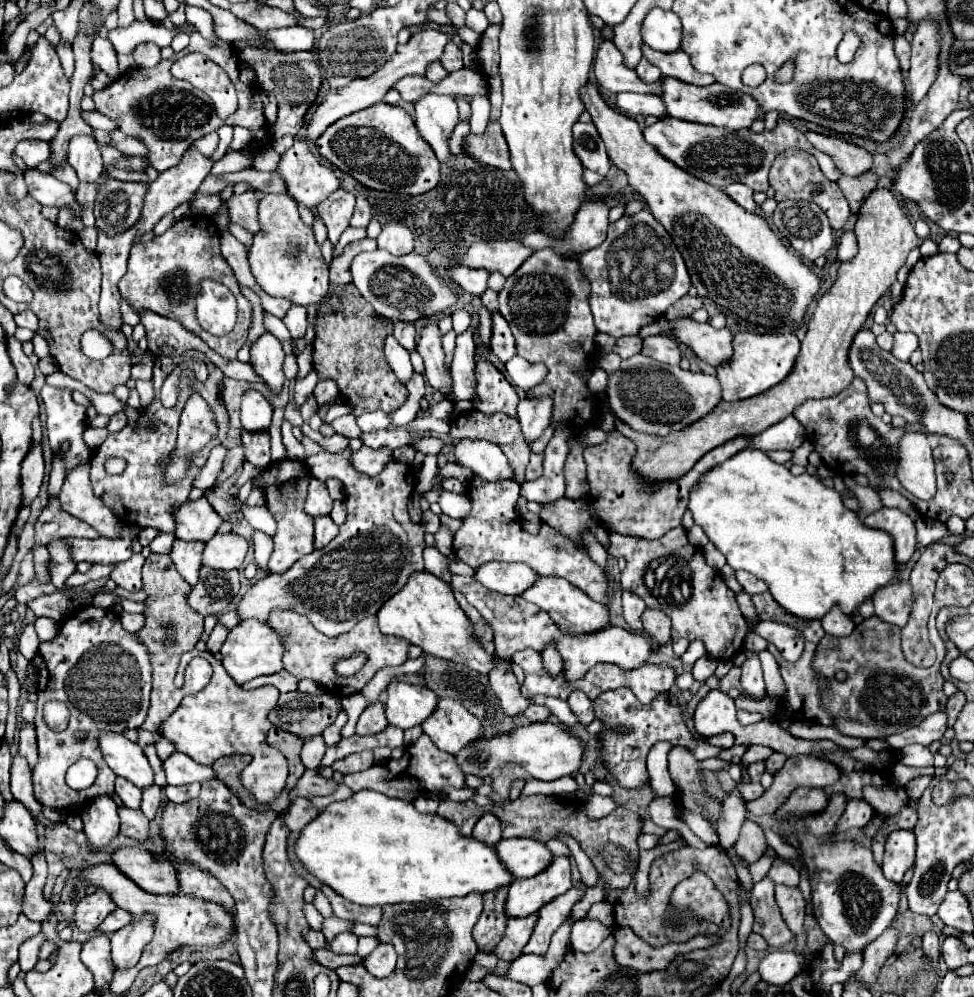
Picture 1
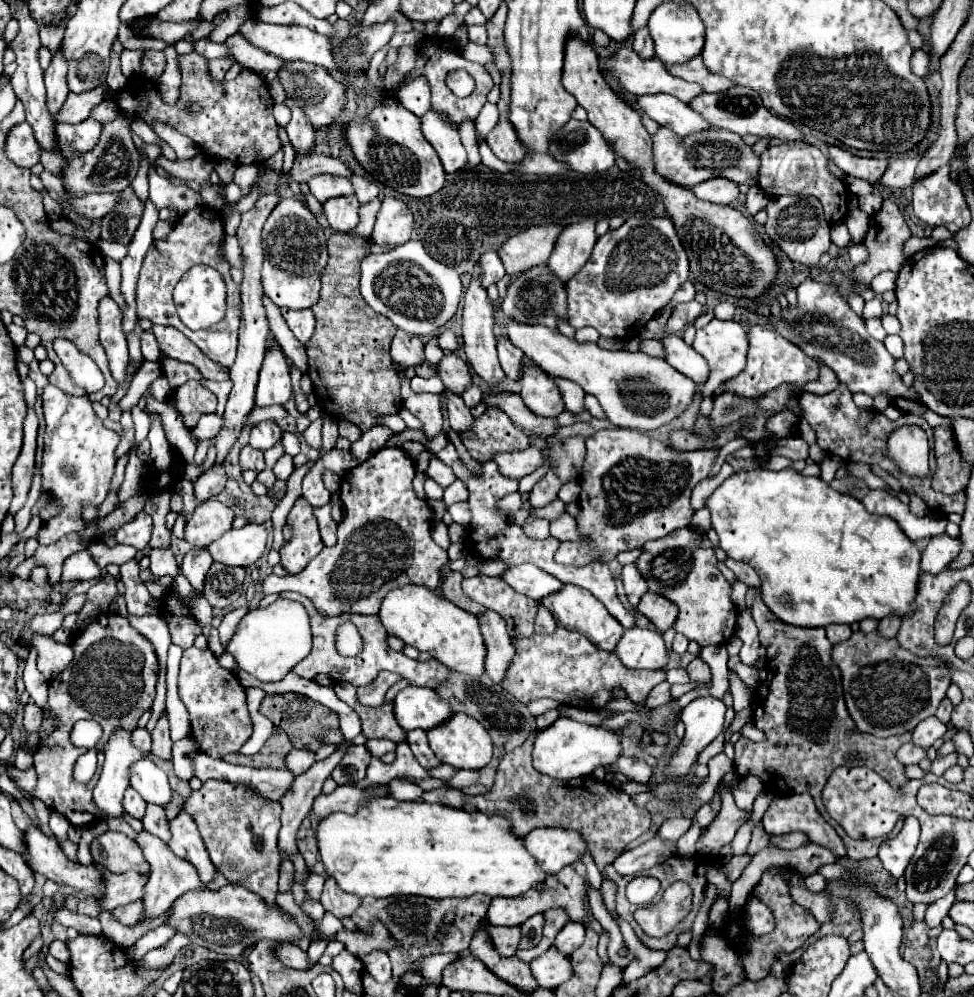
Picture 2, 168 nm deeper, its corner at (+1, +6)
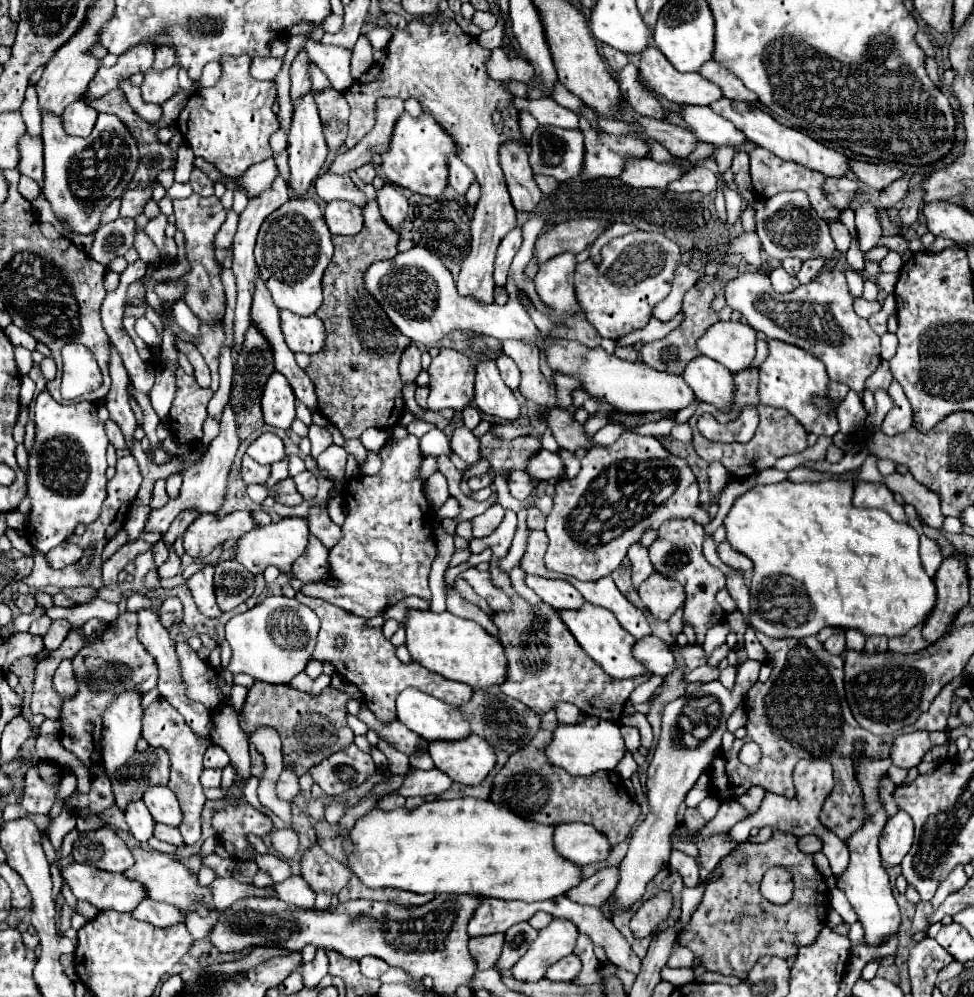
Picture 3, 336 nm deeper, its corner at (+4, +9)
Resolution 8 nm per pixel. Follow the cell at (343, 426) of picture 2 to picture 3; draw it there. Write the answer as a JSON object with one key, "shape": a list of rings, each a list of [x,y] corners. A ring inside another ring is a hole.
{"shape":[[[358,438],[344,440],[344,450],[346,450],[348,454],[354,454],[354,456],[356,456],[356,460],[358,460],[358,464],[362,464],[362,462],[364,462],[364,458],[366,458],[366,448],[362,446],[362,442],[360,442]]]}

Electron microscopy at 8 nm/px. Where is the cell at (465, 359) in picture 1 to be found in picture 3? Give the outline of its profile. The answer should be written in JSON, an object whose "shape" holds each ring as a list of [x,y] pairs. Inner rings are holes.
{"shape":[[[466,406],[462,410],[462,414],[464,414],[464,426],[470,428],[470,430],[480,422],[480,412],[474,406]]]}

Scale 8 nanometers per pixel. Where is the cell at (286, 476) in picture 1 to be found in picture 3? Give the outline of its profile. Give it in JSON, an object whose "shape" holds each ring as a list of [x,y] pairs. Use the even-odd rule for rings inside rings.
{"shape":[[[310,536],[306,550],[292,564],[292,576],[296,576],[302,582],[326,580],[328,578],[326,558],[328,558],[328,548],[318,538]]]}

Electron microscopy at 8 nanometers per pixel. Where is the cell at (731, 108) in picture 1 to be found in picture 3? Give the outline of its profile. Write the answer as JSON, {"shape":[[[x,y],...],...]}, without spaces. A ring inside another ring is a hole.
{"shape":[[[720,98],[718,102],[712,102],[710,108],[716,114],[720,114],[722,118],[730,120],[742,134],[746,134],[746,138],[752,144],[762,146],[762,148],[774,152],[780,158],[786,158],[786,160],[792,160],[792,162],[802,162],[804,166],[810,166],[812,170],[818,170],[818,172],[822,172],[826,176],[834,176],[834,178],[844,176],[844,172],[848,170],[848,158],[844,154],[828,148],[824,143],[812,140],[810,136],[806,136],[806,134],[802,134],[794,128],[778,124],[768,112],[756,108],[756,102],[740,102],[740,100]]]}

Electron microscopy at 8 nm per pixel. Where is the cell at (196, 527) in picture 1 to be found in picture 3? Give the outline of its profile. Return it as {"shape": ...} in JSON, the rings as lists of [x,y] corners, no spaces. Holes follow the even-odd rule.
{"shape":[[[230,512],[224,516],[202,514],[184,532],[184,550],[192,558],[208,556],[216,546],[230,538],[242,536],[246,530],[256,528],[250,512]]]}

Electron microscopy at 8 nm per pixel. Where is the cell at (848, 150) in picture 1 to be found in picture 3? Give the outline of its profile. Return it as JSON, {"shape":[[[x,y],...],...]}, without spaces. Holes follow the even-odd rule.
{"shape":[[[850,160],[850,170],[854,172],[854,176],[864,182],[868,188],[874,190],[882,190],[886,188],[890,182],[898,180],[904,172],[894,166],[894,164],[872,164],[872,162],[860,162],[860,160]]]}

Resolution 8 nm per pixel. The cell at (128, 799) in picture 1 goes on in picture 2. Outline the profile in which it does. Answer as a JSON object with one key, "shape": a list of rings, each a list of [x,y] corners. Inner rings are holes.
{"shape":[[[129,787],[125,791],[125,797],[123,797],[123,811],[129,813],[131,817],[135,817],[135,819],[143,819],[145,809],[147,809],[147,803],[141,799],[141,795],[137,791],[133,791]]]}

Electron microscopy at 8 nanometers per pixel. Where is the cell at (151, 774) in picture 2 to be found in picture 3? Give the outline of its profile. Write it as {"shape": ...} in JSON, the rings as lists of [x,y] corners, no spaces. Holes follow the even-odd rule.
{"shape":[[[150,784],[142,796],[144,804],[148,806],[150,814],[154,816],[156,822],[170,824],[170,826],[180,826],[182,822],[182,812],[178,806],[178,800],[174,792],[168,786],[162,784]]]}

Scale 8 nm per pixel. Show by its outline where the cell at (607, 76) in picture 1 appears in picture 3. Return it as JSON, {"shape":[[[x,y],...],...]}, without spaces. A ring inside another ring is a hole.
{"shape":[[[650,46],[640,54],[640,76],[644,86],[676,104],[700,104],[708,106],[710,102],[722,98],[718,86],[708,82],[696,72],[678,72],[670,62],[660,54],[658,48]]]}

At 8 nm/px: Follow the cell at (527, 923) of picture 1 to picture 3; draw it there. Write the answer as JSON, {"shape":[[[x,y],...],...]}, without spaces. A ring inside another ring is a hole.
{"shape":[[[490,934],[490,936],[476,936],[470,938],[470,954],[472,958],[476,958],[478,968],[486,970],[486,968],[494,968],[500,954],[502,954],[502,946],[504,946],[504,934]]]}

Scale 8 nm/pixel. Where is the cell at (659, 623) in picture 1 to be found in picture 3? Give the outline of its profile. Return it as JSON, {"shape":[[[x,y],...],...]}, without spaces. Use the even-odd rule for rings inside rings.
{"shape":[[[652,574],[638,588],[638,594],[656,620],[668,620],[684,604],[682,586],[678,586],[678,582],[670,582],[670,578],[662,578],[662,574]]]}

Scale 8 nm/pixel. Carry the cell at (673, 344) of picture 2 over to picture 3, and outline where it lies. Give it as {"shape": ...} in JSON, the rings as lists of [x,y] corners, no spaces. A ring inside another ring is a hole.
{"shape":[[[696,356],[682,372],[686,384],[694,390],[696,398],[714,404],[718,410],[728,410],[732,402],[734,382],[732,372],[708,356]]]}

